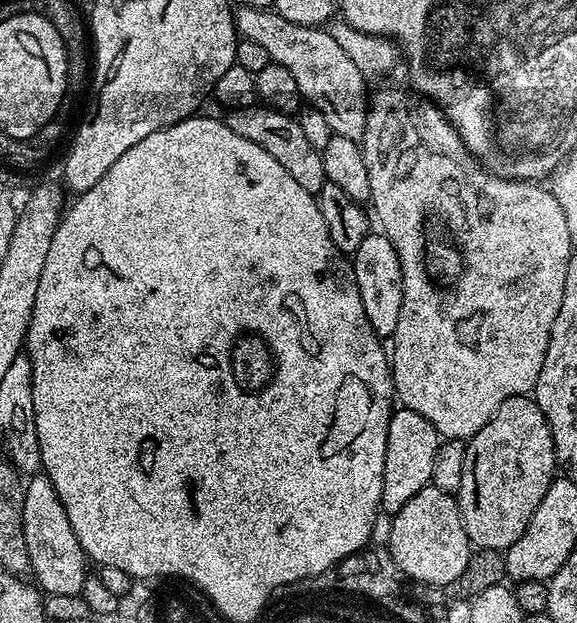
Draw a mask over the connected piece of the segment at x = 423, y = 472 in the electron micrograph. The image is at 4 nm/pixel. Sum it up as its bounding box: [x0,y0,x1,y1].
[380,406,442,514]

